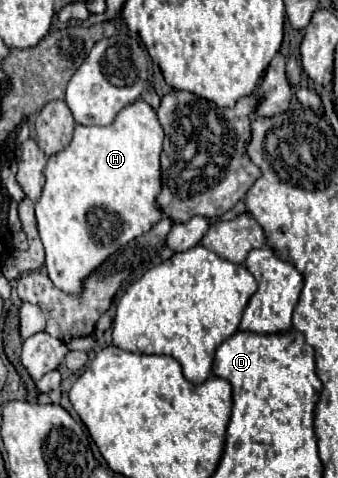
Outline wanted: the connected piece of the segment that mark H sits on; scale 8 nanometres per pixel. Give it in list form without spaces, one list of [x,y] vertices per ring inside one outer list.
[[[139,99],[121,109],[109,127],[77,125],[73,141],[61,153],[49,157],[43,193],[35,203],[35,215],[39,235],[45,245],[47,275],[55,287],[77,295],[85,275],[97,269],[109,255],[113,255],[113,251],[147,233],[159,219],[163,219],[163,213],[155,205],[155,197],[161,191],[159,155],[163,149],[163,137],[165,135],[155,111]]]

